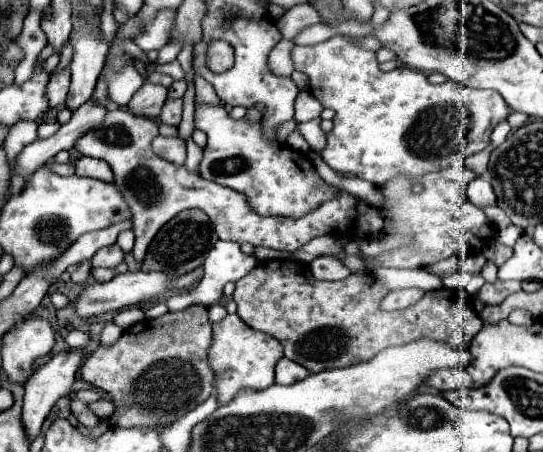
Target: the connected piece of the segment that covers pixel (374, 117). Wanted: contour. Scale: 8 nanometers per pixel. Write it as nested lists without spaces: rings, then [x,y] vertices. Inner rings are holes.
[[[332,36],[330,40],[316,46],[296,46],[292,60],[296,70],[304,72],[310,78],[310,92],[320,100],[320,104],[336,110],[334,128],[328,134],[324,152],[320,152],[324,162],[344,176],[362,178],[376,186],[384,184],[396,174],[422,176],[432,170],[452,166],[452,162],[464,160],[466,156],[482,152],[490,144],[492,130],[512,114],[512,108],[504,102],[504,98],[492,90],[466,88],[452,80],[434,86],[426,80],[424,72],[406,66],[392,72],[382,72],[378,68],[376,54],[372,50],[360,48],[350,36]]]

